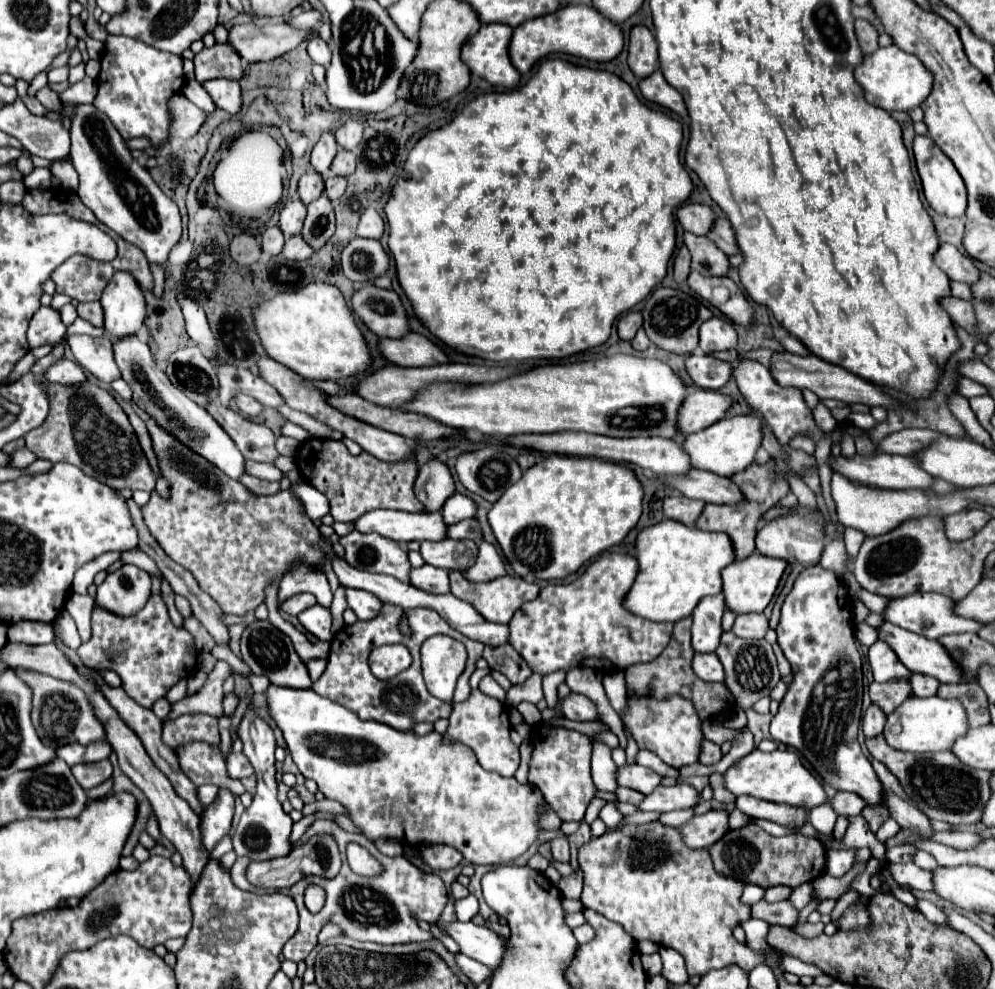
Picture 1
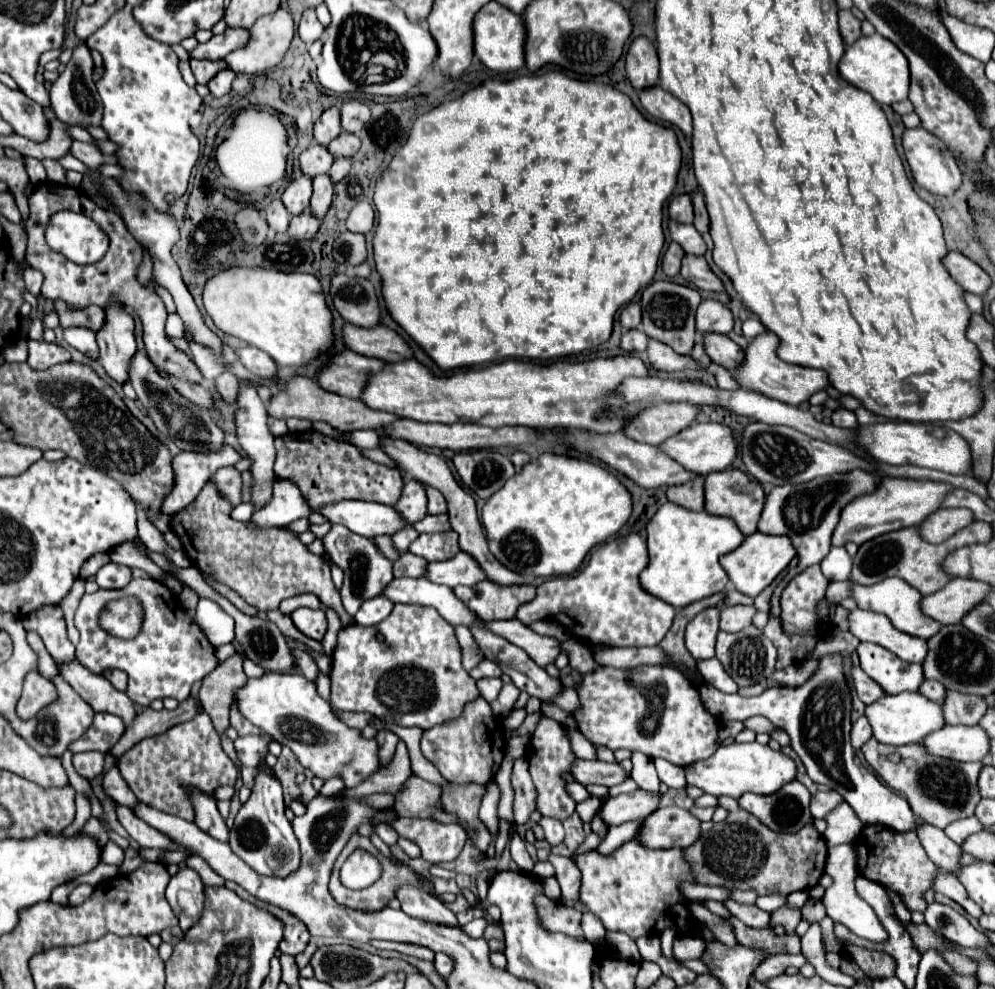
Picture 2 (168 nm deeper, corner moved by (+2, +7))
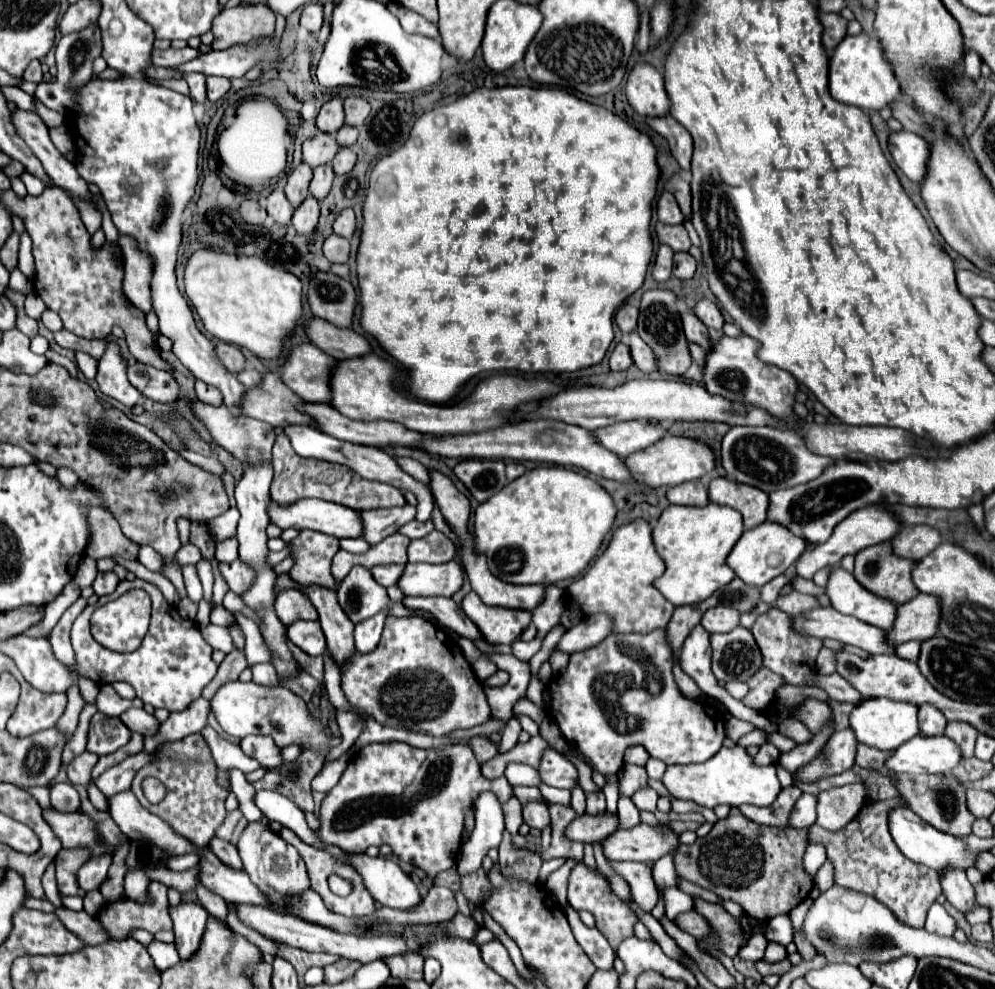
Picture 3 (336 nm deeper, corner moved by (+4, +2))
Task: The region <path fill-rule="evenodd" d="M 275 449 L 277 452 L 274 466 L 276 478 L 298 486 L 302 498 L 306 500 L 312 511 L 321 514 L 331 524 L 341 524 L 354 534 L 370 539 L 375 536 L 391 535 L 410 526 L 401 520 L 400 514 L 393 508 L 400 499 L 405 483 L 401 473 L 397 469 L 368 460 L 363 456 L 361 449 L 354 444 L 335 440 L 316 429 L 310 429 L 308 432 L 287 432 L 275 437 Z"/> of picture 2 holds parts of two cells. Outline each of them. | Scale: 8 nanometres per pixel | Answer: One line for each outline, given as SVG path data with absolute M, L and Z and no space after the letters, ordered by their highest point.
M316 429L277 436L275 449L276 478L298 486L302 498L312 510L343 500L363 500L393 506L402 494L405 480L397 469L368 460L354 444L335 440Z
M343 500L335 502L332 505L319 506L312 510L314 513L321 514L326 521L331 524L341 524L354 534L368 538L375 536L391 535L410 525L403 522L400 514L396 512L393 506L379 504L378 502L370 502L363 500Z

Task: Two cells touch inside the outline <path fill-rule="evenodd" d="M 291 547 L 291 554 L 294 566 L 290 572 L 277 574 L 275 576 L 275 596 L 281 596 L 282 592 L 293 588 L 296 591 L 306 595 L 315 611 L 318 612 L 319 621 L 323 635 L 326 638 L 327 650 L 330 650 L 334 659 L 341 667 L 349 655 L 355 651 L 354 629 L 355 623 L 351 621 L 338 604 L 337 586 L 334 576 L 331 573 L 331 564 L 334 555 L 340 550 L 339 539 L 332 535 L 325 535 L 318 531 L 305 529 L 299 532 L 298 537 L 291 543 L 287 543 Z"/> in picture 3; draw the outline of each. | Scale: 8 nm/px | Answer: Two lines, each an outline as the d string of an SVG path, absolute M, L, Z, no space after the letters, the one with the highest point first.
M305 529L287 546L293 550L291 556L295 562L290 575L294 581L301 585L316 584L337 590L331 564L341 548L338 538Z
M290 572L275 576L275 596L281 596L282 592L293 588L306 595L315 611L318 612L323 635L326 638L327 650L330 650L334 659L341 667L349 655L355 651L354 629L355 623L351 621L338 604L337 590L321 585L301 585L294 581Z

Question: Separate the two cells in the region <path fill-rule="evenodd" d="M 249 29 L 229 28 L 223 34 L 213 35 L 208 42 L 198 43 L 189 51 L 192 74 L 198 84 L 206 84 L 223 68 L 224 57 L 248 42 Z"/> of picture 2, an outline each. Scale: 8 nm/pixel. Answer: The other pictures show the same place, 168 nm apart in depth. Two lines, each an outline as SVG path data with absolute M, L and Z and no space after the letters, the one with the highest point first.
M229 28L223 34L213 35L208 42L198 43L189 51L190 58L195 60L220 60L248 42L249 29Z
M191 59L189 63L196 83L202 85L208 85L208 82L216 76L217 72L227 67L223 59L213 61Z

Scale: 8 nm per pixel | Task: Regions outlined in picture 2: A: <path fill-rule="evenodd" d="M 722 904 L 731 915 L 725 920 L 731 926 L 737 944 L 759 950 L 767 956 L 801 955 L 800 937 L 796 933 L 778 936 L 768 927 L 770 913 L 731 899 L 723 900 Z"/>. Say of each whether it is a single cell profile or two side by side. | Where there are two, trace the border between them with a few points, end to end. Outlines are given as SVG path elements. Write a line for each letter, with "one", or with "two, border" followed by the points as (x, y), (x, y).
A: two, border (731, 917), (735, 917), (754, 928), (767, 927)

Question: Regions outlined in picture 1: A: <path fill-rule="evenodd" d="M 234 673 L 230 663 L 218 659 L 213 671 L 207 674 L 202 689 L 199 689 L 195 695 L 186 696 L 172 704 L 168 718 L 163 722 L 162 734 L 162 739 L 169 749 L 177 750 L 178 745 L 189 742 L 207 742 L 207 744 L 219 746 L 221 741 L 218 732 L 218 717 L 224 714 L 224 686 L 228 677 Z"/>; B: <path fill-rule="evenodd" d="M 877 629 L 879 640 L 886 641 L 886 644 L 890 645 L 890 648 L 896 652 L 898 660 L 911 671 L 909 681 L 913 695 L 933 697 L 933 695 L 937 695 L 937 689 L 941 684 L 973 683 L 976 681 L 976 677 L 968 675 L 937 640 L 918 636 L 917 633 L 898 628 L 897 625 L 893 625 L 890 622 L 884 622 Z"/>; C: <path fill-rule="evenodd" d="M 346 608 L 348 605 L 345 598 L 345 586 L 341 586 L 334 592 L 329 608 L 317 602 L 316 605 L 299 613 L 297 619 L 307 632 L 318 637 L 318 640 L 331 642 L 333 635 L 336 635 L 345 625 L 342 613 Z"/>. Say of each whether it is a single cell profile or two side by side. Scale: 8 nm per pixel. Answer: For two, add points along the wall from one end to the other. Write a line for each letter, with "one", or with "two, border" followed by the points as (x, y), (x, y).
A: two, border (217, 718), (209, 713), (192, 712), (167, 719)
B: two, border (911, 673), (916, 672), (933, 676), (940, 684)
C: two, border (329, 608), (332, 615), (330, 626), (330, 633), (332, 635)

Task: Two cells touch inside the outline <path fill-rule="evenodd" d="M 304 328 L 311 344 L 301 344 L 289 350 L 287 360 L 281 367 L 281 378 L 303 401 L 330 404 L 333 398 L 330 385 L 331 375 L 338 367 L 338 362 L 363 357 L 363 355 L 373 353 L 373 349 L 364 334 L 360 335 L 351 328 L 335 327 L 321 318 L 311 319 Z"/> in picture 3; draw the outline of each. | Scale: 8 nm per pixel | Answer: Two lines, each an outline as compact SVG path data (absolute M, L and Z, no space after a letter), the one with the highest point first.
M321 318L311 319L304 328L311 344L338 359L338 362L373 353L369 339L351 328L335 327Z
M301 344L289 350L280 374L303 401L330 404L333 398L330 381L336 367L338 359L314 344Z

